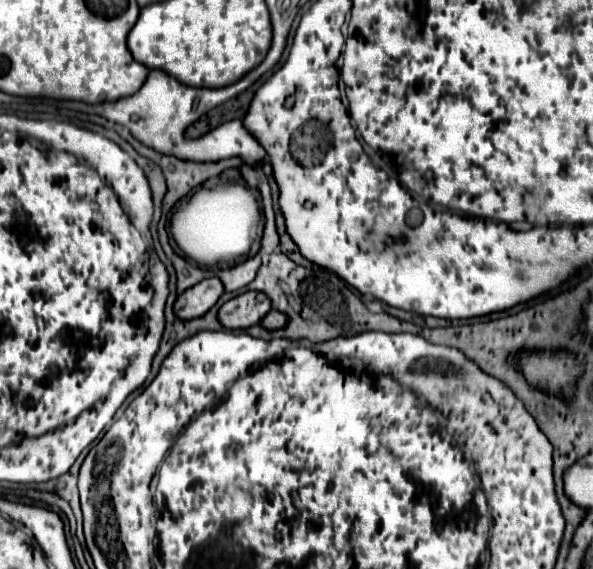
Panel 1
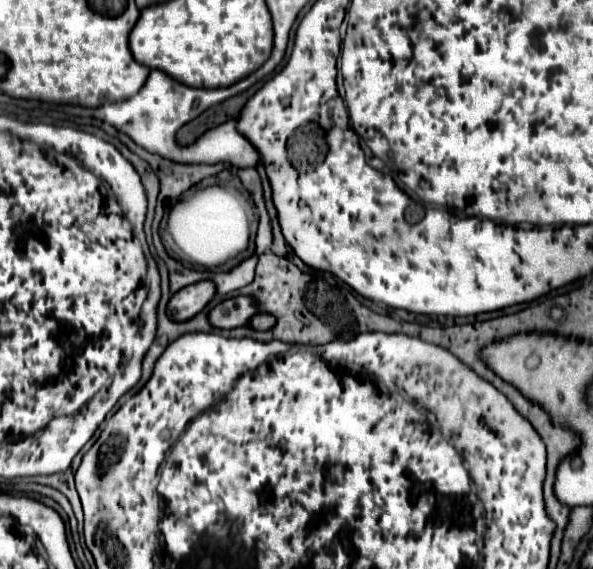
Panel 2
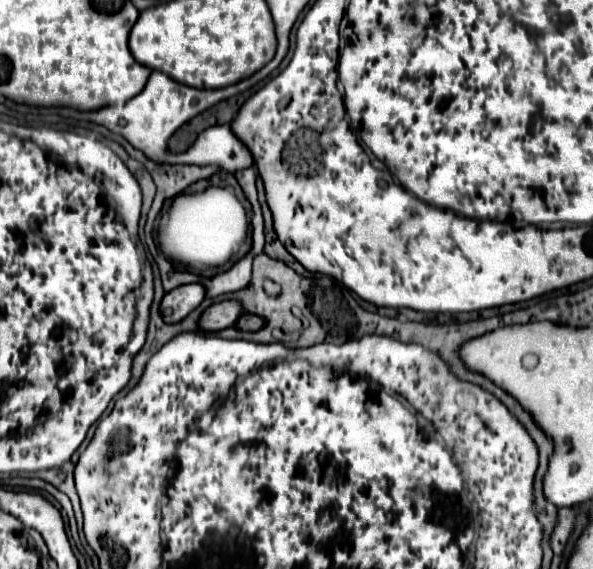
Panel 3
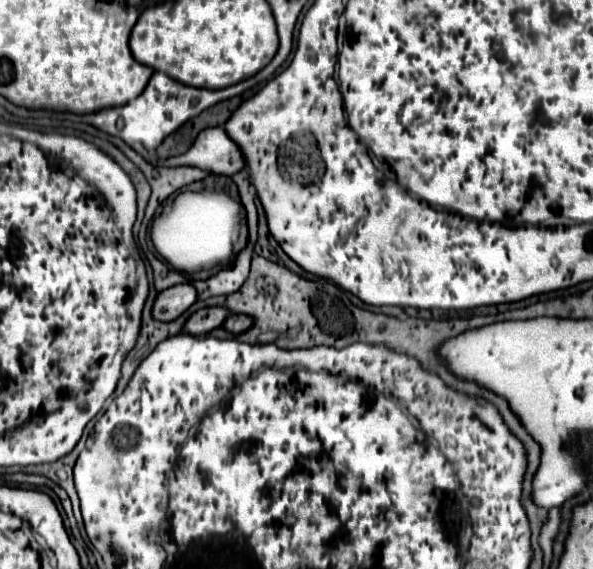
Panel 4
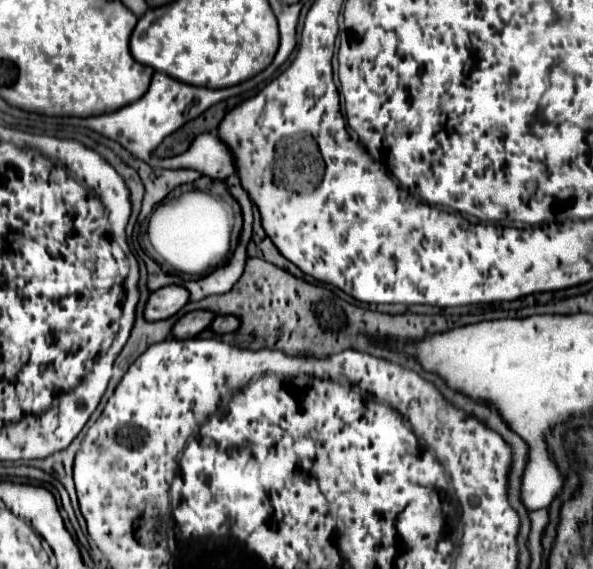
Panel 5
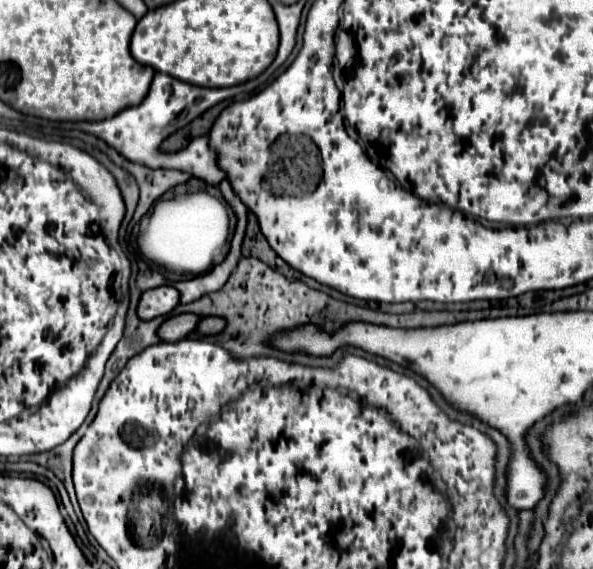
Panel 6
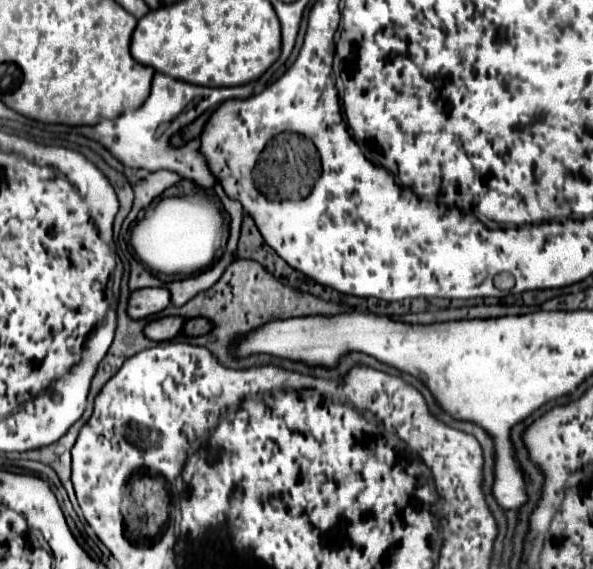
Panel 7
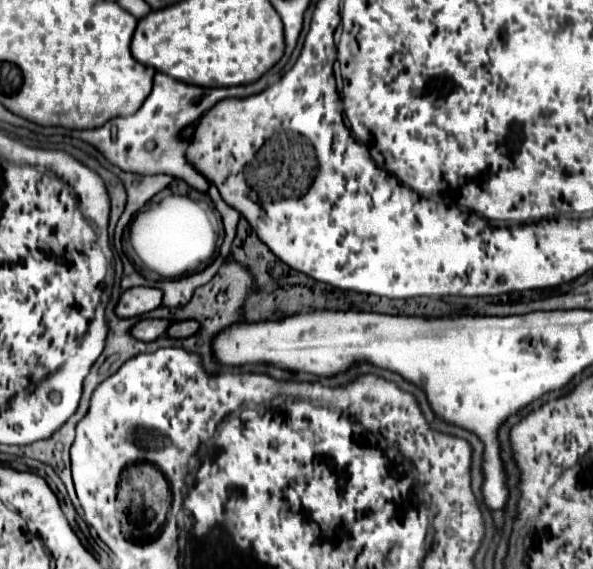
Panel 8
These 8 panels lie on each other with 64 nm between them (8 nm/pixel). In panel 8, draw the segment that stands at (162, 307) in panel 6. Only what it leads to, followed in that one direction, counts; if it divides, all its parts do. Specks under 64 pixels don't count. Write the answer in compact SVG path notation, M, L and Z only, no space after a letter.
M130 288L124 290L118 304L114 306L116 316L120 318L136 318L142 316L154 308L158 308L162 304L162 292L156 288Z

